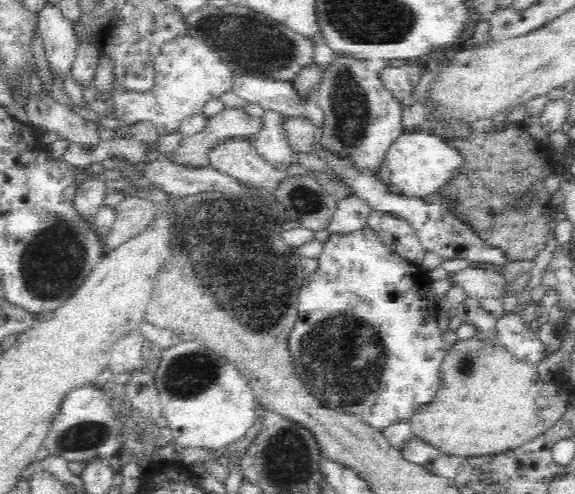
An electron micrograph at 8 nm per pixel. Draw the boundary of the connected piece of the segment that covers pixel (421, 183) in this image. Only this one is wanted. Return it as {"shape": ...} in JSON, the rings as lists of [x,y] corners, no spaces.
{"shape":[[[405,130],[384,153],[383,163],[391,172],[391,184],[396,185],[402,196],[426,200],[464,171],[465,159],[449,143],[435,135],[439,133]]]}

